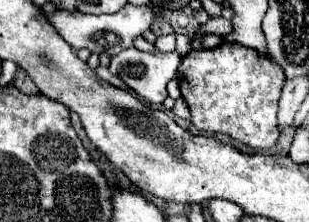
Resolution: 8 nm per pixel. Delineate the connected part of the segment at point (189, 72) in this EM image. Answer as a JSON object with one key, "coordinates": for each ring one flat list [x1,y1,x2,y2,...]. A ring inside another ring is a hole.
{"coordinates":[[224,41,214,49,190,51,182,57,176,79,192,113,190,121,196,129,230,135,258,151,274,147,278,139,276,111,284,87,284,75,280,67,270,63,270,57,262,57,238,43]]}

